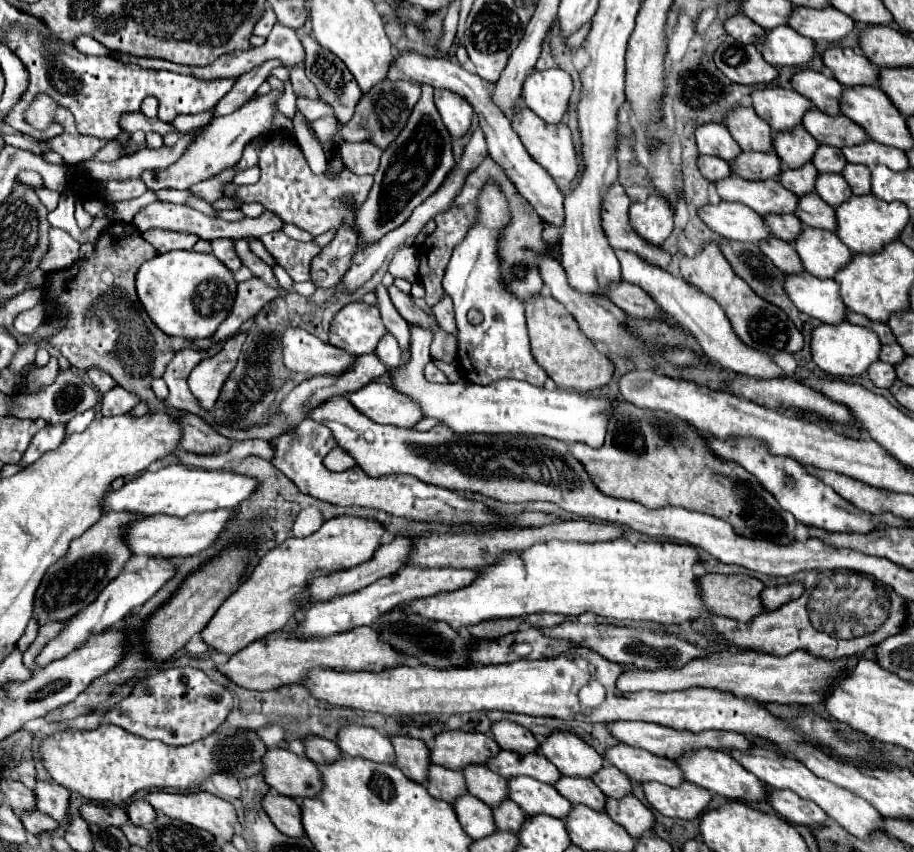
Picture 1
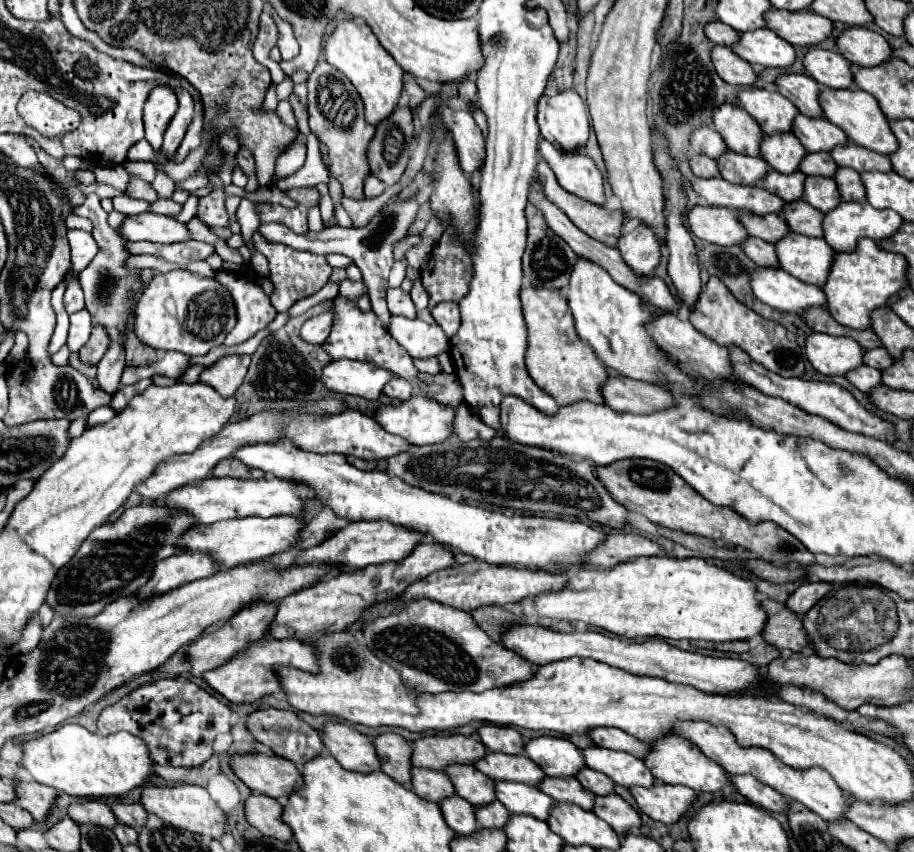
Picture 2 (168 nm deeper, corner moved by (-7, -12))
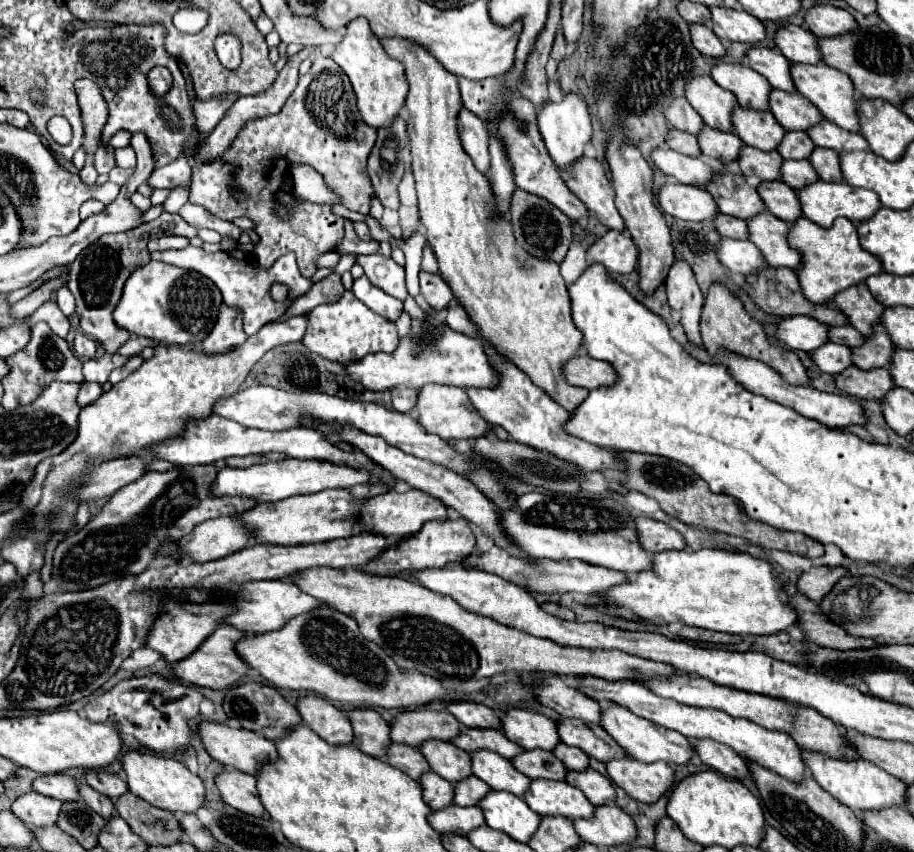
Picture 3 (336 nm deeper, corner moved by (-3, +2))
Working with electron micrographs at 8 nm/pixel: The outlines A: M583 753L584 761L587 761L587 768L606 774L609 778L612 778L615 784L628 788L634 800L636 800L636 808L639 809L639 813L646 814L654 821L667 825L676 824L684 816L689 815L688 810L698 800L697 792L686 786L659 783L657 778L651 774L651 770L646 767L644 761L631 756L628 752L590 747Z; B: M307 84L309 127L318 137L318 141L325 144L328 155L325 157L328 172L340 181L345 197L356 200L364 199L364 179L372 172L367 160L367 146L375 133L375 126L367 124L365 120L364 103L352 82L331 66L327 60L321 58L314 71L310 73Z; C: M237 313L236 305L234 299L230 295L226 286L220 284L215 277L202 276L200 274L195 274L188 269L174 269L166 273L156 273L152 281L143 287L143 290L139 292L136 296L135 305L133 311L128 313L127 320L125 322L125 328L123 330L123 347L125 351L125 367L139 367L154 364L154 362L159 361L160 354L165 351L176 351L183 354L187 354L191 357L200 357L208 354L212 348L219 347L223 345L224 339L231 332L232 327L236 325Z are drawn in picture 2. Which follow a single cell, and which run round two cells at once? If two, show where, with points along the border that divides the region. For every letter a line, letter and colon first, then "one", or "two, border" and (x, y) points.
A: two, border (657, 782), (649, 787), (634, 785), (628, 788)
B: one
C: two, border (133, 311), (133, 332), (139, 339), (160, 353)

